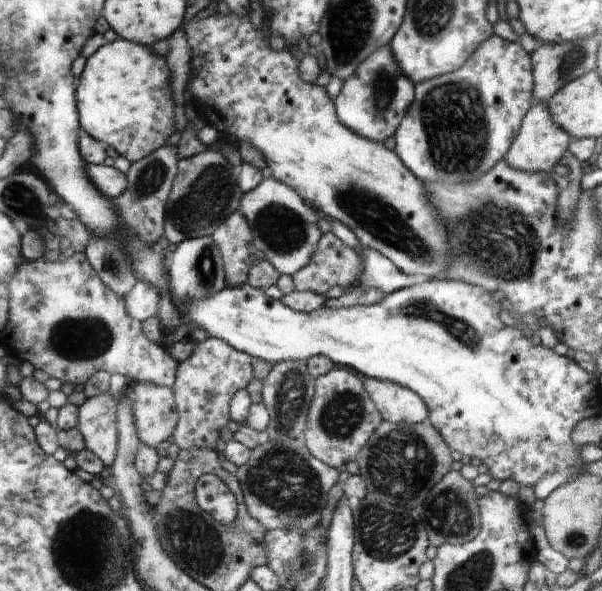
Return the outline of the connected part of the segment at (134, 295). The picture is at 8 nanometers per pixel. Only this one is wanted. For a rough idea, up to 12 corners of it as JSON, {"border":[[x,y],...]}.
{"border":[[139,281],[124,297],[137,320],[157,316],[161,290]]}

